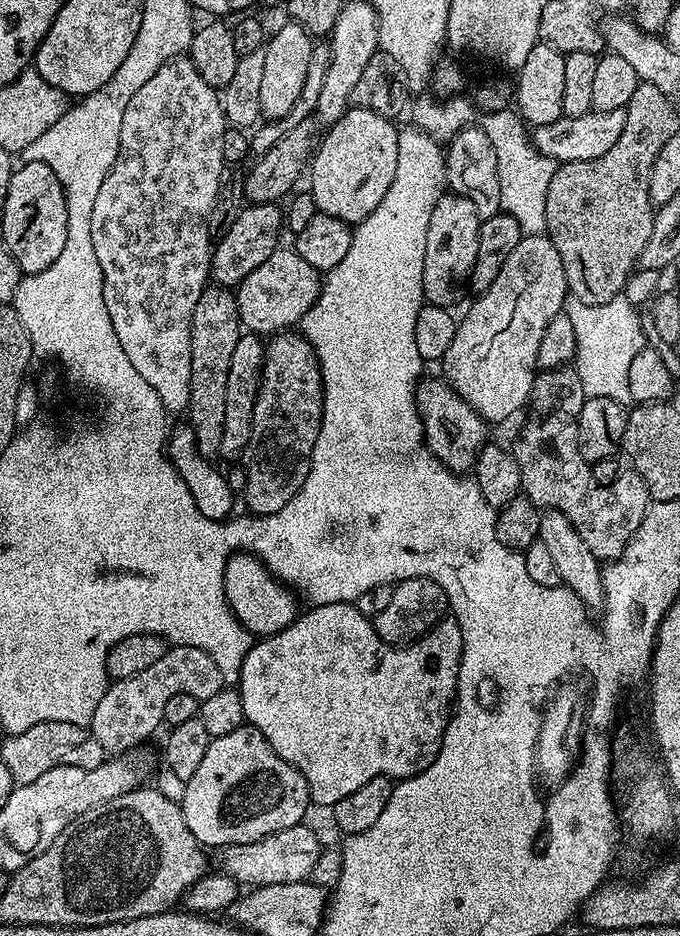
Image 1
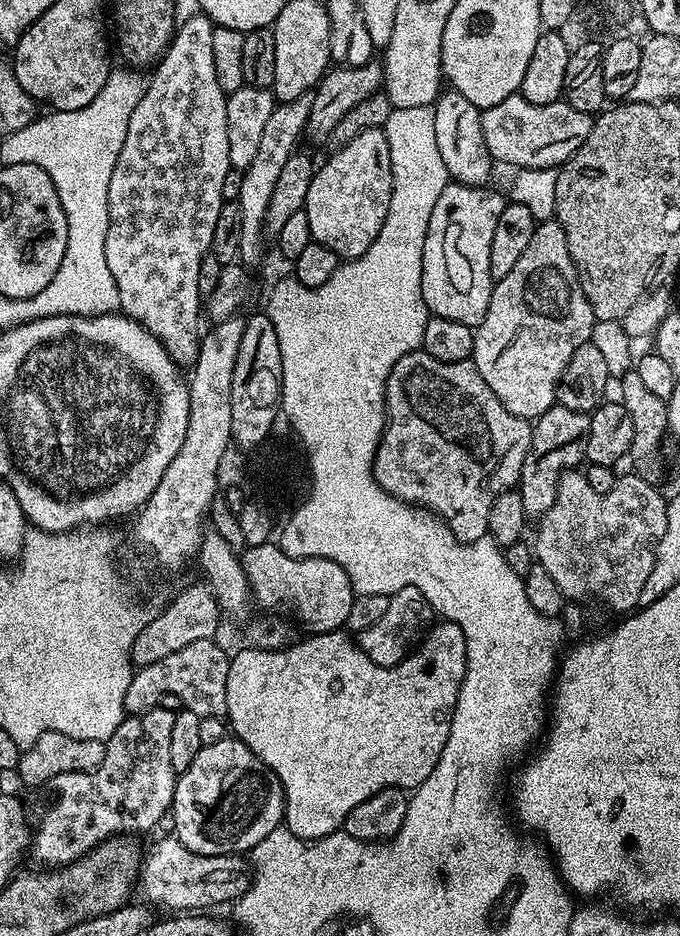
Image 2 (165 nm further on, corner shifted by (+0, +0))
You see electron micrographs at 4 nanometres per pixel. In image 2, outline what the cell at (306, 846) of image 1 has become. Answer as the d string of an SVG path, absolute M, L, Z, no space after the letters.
M175 835L164 836L152 849L147 849L140 866L139 891L144 891L143 898L149 905L161 904L164 908L180 908L176 910L212 910L215 904L228 904L239 900L250 883L250 864L243 855L207 856L194 854Z

